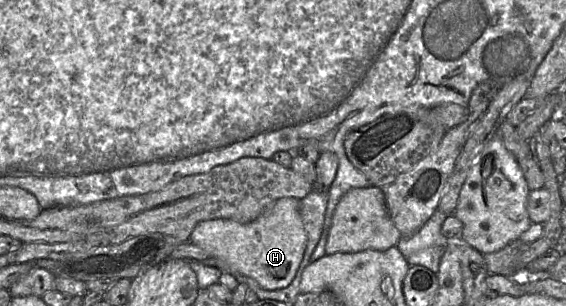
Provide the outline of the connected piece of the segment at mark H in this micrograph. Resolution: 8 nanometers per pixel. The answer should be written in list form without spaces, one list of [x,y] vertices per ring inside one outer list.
[[[280,198],[258,218],[248,223],[229,219],[201,221],[193,229],[189,241],[205,250],[222,272],[251,277],[267,290],[285,288],[293,281],[307,244],[300,200]]]

